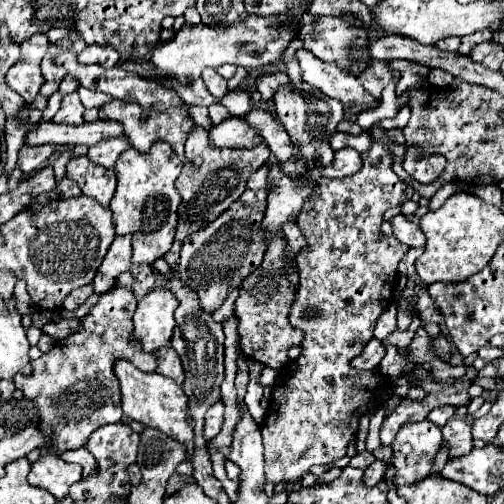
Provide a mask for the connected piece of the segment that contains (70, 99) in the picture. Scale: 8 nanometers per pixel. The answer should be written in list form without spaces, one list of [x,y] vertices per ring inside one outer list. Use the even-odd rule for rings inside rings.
[[[72,92],[72,94],[68,94],[68,96],[62,98],[62,108],[56,112],[56,116],[52,118],[52,122],[80,126],[80,124],[84,124],[82,114],[84,114],[84,104],[80,102],[78,94]]]

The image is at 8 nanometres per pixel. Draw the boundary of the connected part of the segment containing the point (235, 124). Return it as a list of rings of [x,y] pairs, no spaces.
[[[230,116],[210,128],[210,142],[218,148],[252,148],[264,140],[248,126],[246,120]]]

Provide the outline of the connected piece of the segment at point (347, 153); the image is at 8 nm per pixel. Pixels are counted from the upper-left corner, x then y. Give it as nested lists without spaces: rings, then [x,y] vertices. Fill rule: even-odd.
[[[342,148],[336,150],[334,162],[322,170],[326,178],[344,178],[350,174],[356,174],[360,170],[360,154],[354,148]]]

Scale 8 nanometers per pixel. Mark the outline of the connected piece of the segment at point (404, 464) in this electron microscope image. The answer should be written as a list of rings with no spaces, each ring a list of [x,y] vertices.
[[[428,418],[404,424],[392,444],[392,464],[396,466],[396,484],[412,484],[424,480],[442,446],[442,428]]]

